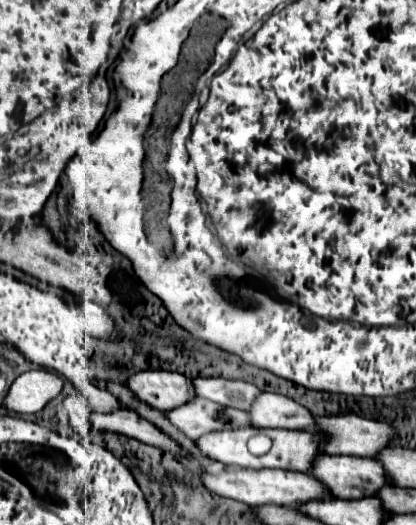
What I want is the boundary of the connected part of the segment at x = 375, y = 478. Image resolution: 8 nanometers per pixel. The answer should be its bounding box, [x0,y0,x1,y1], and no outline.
[310,454,386,498]

